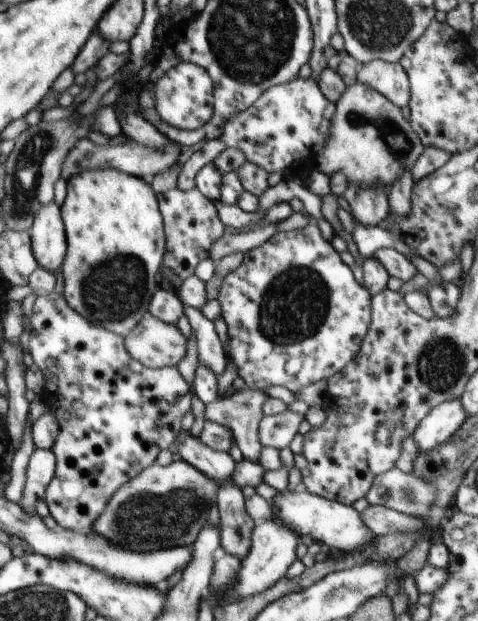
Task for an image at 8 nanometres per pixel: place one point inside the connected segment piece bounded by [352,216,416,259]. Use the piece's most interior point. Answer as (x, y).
(368, 239)

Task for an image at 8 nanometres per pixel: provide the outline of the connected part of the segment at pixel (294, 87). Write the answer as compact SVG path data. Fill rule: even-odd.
M297 77L286 84L278 84L264 90L264 93L260 94L260 98L252 106L248 106L246 110L242 110L240 114L236 114L234 118L230 118L224 124L218 140L222 140L226 144L226 149L236 148L236 150L240 150L248 162L264 168L268 174L282 172L282 180L304 181L308 178L310 171L317 168L317 159L320 154L323 154L324 146L330 138L330 128L335 114L336 104L332 104L322 94L316 80L311 77L306 80Z

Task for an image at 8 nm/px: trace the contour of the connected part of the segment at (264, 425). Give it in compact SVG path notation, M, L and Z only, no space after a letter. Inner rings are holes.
M285 411L281 414L263 416L258 426L259 442L261 446L270 446L280 451L292 442L298 434L298 428L305 416L296 412Z

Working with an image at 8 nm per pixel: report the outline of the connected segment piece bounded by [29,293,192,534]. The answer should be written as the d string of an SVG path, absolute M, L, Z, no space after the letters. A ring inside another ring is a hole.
M51 293L47 296L38 296L34 302L32 317L30 318L32 329L30 333L29 354L34 359L34 369L41 371L44 376L44 389L42 399L49 408L49 412L59 420L60 433L56 436L54 446L50 448L56 460L55 478L48 484L45 494L45 502L50 509L50 515L58 523L59 528L68 529L76 532L76 534L89 534L92 531L92 524L100 518L100 514L107 509L106 504L112 499L112 494L116 490L132 480L134 476L138 476L142 470L148 469L148 466L154 464L154 460L158 458L158 454L166 448L170 448L170 444L176 440L178 432L180 432L180 420L184 419L184 414L192 409L192 392L186 380L180 374L178 366L164 366L164 368L151 368L144 366L132 358L127 350L126 339L120 334L115 334L110 330L106 330L102 326L98 326L94 322L80 315L76 310L72 310L72 306L68 306L67 299L63 294Z

